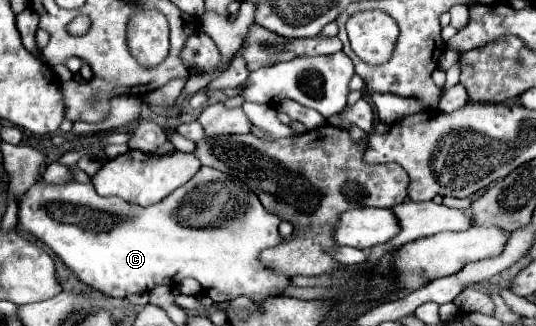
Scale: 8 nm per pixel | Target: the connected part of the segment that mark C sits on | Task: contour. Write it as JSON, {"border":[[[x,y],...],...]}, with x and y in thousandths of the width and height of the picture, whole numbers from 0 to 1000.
{"border":[[[375,512],[356,555],[278,635],[241,629],[222,604],[188,604],[170,561],[144,555],[121,567],[88,567],[73,555],[39,604],[35,635],[35,690],[91,752],[155,868],[203,911],[271,899],[300,868],[334,874],[345,850],[356,850],[375,868],[405,936],[457,905],[487,942],[494,917],[521,911],[543,868],[543,850],[498,825],[483,794],[487,770],[524,752],[528,727],[517,709],[524,672],[494,647],[479,598],[457,561],[431,549],[397,512]]]}

